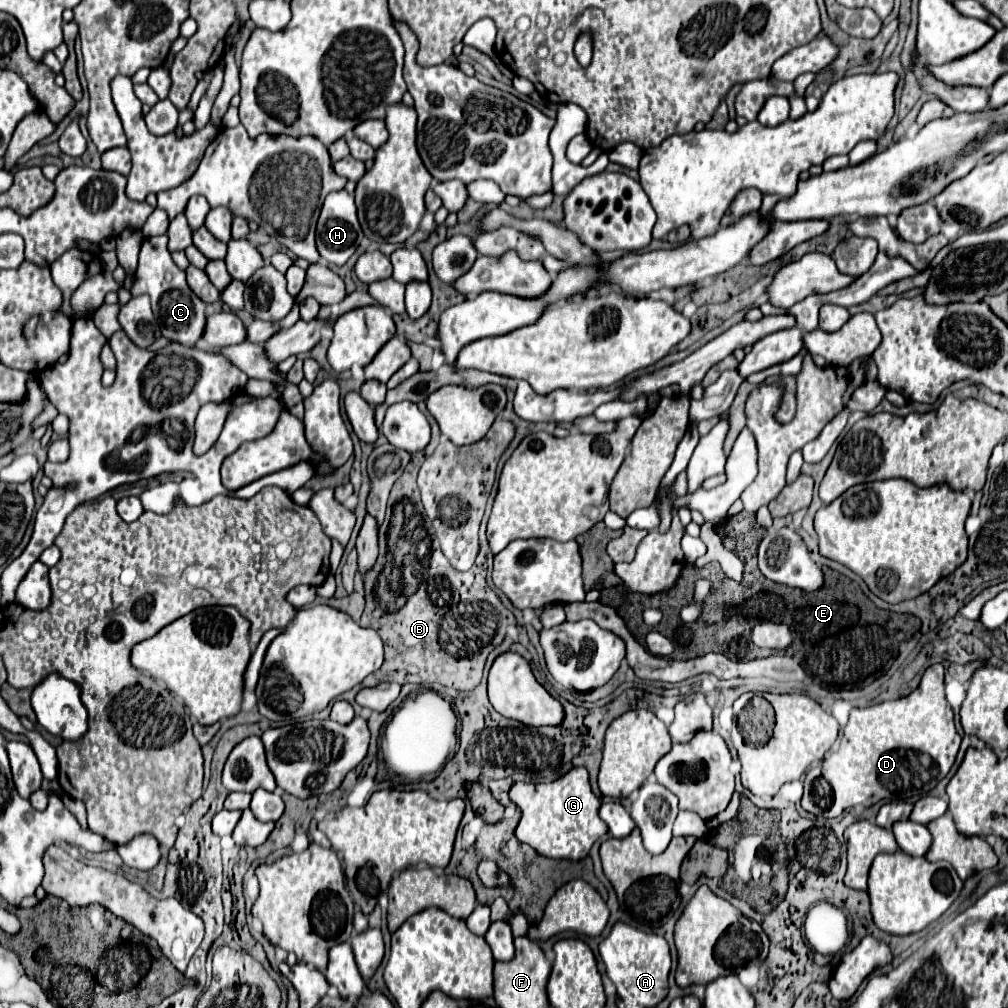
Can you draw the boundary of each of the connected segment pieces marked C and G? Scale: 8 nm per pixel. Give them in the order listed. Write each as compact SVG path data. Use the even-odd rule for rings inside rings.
M166 234L154 236L154 238L144 238L142 248L140 248L140 258L138 258L138 268L134 274L134 284L130 288L132 296L148 294L150 304L154 310L154 316L158 318L158 324L162 326L162 336L168 338L170 342L180 342L186 346L194 346L206 326L206 304L190 290L186 284L186 274L180 270L168 252L166 246L168 238Z
M574 768L550 784L516 782L510 788L510 800L522 810L516 838L546 858L582 860L588 856L592 844L608 832L598 816L600 800L590 790L586 768Z

